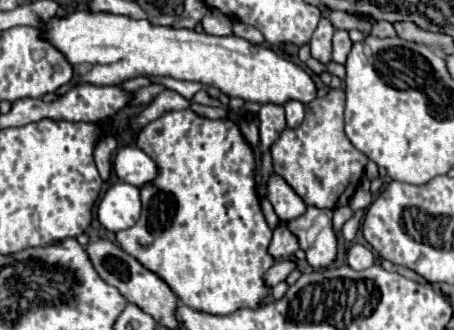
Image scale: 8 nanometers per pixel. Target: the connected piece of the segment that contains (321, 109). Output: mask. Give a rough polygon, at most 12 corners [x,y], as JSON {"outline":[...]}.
{"outline":[[346,94],[312,100],[270,148],[308,206],[348,206],[368,164]]}

